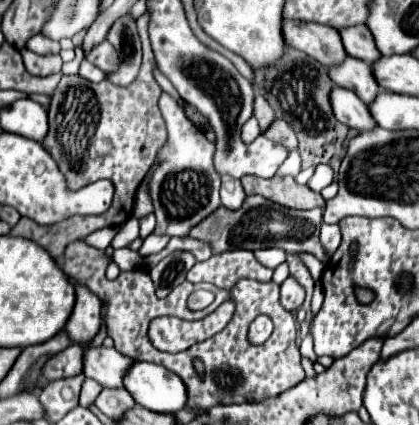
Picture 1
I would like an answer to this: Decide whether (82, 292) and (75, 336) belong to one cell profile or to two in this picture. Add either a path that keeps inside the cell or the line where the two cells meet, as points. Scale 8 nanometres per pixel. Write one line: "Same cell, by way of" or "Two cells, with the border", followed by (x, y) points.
Same cell, by way of (84, 314)

